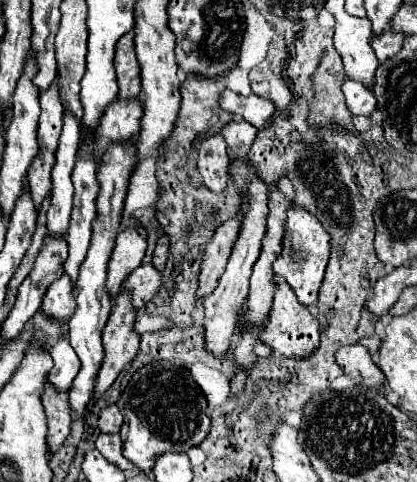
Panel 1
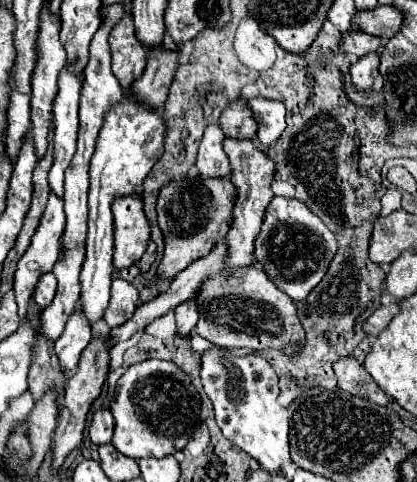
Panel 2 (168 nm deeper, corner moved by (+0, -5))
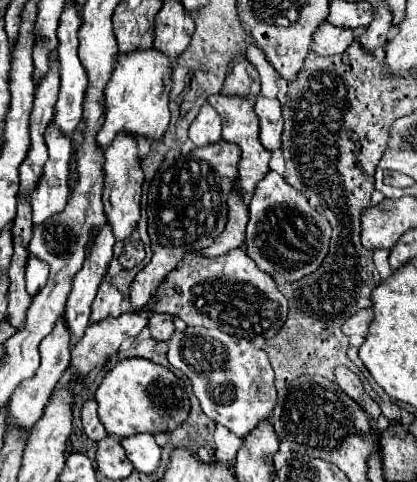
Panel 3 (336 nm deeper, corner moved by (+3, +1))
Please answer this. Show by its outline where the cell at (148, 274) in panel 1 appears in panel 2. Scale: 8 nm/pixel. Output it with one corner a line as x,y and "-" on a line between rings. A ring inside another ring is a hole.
114,278
112,282
112,296
110,296
110,304
104,312
104,320
110,328
122,326
136,310
136,302
138,302
138,290
122,280
122,278

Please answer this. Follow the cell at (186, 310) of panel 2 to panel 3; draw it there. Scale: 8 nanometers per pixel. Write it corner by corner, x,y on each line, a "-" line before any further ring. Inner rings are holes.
153,314
153,318
149,320
149,328
151,328
151,336
155,340
169,340
175,332
175,324
173,324
173,316
171,314

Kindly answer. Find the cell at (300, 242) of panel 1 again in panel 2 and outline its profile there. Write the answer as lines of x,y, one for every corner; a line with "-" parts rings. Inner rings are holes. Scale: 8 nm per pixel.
274,196
266,208
262,228
254,242
254,256
262,264
268,278
286,292
292,300
304,300
310,290
324,278
334,254
336,236
322,224
322,220
296,198

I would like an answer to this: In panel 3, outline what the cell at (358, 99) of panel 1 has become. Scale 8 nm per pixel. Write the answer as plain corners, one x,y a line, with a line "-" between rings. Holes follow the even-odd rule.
379,2
375,6
375,20
359,36
361,48
365,52
373,52
375,48
379,48
379,46
383,46
387,42
389,32
391,32
391,26
389,26
389,10
385,10
385,2

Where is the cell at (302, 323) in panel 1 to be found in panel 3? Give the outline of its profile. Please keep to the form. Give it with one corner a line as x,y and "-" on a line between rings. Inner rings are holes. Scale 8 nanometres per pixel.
239,248
231,250
229,254
225,254
221,258
209,258
209,260
203,260
197,254
187,254
183,258
181,266
177,270
173,270
165,278
165,282
157,288
155,300
157,300
157,310
153,310
153,312
175,314
181,320
185,320
187,326
219,328
225,334
245,338
245,340
253,340
255,336
263,336
265,340
277,336
277,332
283,328
283,324
287,320
287,312
289,312
287,298
279,292
275,280
269,274
261,272
257,268
257,264

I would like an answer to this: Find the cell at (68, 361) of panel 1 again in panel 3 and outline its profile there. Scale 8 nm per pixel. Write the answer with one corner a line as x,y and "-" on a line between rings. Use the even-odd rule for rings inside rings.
103,226
91,246
91,252
83,268
73,278
73,288
69,292
65,306
65,324
71,334
71,342
79,342
81,336
85,334
85,328
89,326
93,298
97,294
105,270
113,260
113,244
115,238
111,234
111,228

